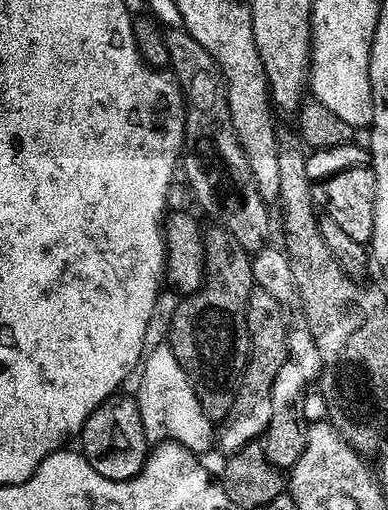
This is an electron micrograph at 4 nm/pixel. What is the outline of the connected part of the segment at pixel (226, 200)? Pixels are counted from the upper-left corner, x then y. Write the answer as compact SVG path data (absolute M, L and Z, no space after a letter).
M187 31L173 32L168 37L168 65L184 99L182 177L184 173L197 203L232 236L229 238L248 254L255 255L269 244L270 205L258 193L250 163L246 163L246 151L242 151L242 143L238 143L230 119L224 77L206 47Z

